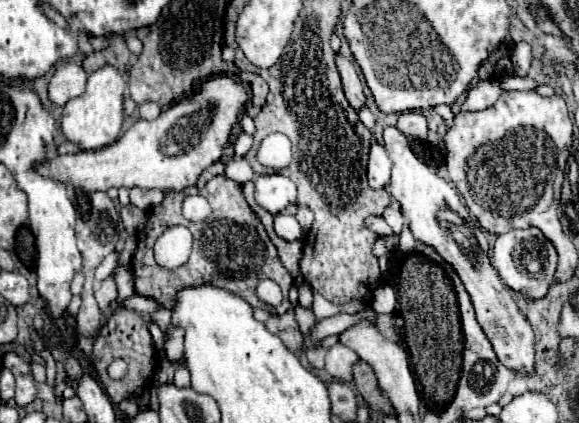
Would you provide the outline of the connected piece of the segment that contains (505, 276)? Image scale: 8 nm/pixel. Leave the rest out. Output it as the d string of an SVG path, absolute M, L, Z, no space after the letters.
M526 228L526 230L510 230L506 234L500 234L494 248L492 248L492 264L498 270L500 278L518 294L524 294L530 300L546 296L550 284L554 282L554 270L556 270L556 250L550 240L544 238L544 234L538 228Z

